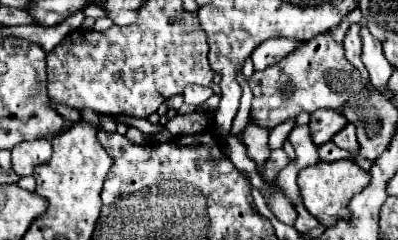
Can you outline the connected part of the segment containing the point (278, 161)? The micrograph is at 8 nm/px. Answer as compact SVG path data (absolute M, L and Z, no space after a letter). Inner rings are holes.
M274 149L260 175L262 175L262 179L266 179L266 181L276 179L276 175L278 175L286 165L288 165L288 155L284 153L284 149Z

